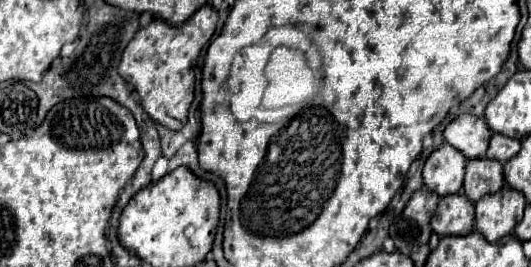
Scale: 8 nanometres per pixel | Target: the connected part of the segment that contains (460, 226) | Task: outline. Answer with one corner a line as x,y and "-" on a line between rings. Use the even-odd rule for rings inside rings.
464,195
442,197
430,225
440,237
468,235
474,231
474,205

